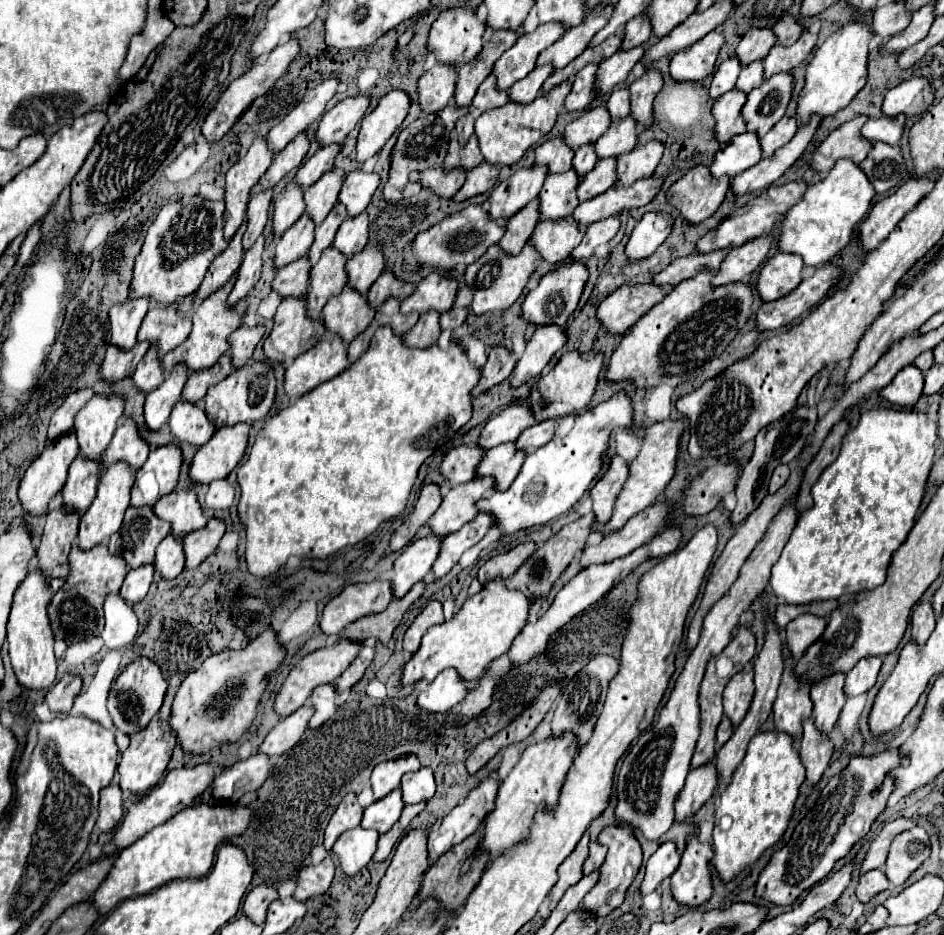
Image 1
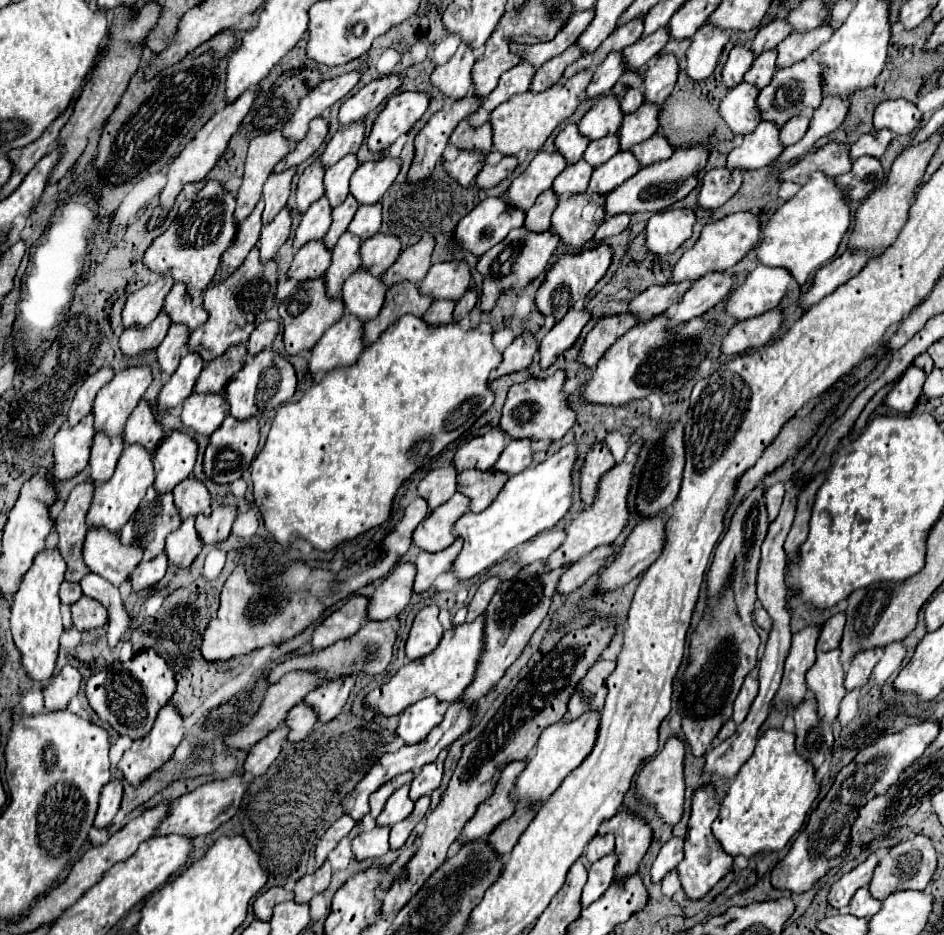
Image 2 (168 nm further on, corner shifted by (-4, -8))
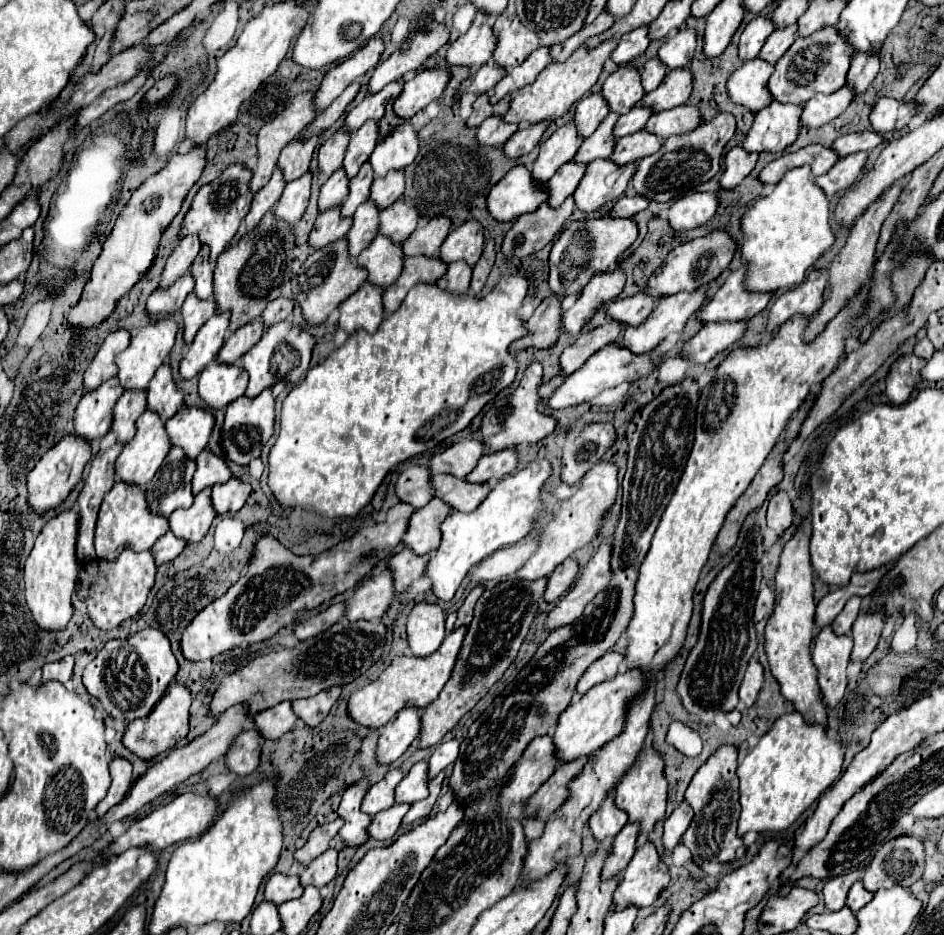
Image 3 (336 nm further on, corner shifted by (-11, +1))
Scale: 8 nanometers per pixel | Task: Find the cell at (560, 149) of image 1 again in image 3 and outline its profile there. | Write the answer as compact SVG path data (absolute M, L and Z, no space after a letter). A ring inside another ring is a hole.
M592 93L588 97L584 97L578 107L576 107L576 115L574 115L574 123L578 127L578 133L582 137L588 137L596 131L596 127L600 125L600 121L608 115L608 107L606 101L602 99L600 93Z

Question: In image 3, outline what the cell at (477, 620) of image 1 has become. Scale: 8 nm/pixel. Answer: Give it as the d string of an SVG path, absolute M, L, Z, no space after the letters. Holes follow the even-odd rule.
M460 627L456 631L452 631L450 635L446 635L442 647L434 653L428 655L426 659L422 657L396 657L390 667L386 667L382 671L382 675L362 687L360 691L352 693L348 699L348 717L360 725L360 727L368 727L368 729L380 729L388 723L388 719L392 719L402 707L418 707L424 709L426 705L430 705L442 691L442 687L446 685L446 681L450 679L456 655L462 647L462 639L466 635L466 627Z

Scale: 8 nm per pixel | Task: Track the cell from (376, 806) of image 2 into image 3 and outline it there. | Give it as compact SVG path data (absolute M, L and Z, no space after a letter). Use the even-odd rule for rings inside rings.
M390 769L382 781L372 785L362 801L362 811L368 815L376 815L394 805L394 787L402 781L402 773L398 769Z

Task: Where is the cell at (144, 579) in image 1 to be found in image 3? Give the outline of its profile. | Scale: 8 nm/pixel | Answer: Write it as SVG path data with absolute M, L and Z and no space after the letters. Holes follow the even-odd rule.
M168 531L168 533L166 533L166 535L162 535L162 537L154 543L154 547L152 547L154 561L156 561L158 565L168 563L168 561L176 559L176 557L182 553L182 549L184 549L184 547L186 547L186 541L182 541L182 539L178 539L178 537L174 537L174 533L172 533L172 531Z

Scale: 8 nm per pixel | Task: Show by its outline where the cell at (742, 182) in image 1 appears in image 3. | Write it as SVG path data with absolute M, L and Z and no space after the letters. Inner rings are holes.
M852 55L848 81L854 83L856 95L866 91L876 73L878 73L878 55Z

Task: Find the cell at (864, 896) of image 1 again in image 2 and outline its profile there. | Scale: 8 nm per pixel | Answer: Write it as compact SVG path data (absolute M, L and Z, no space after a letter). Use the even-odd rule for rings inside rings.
M867 886L865 888L859 888L855 892L855 896L851 898L851 904L849 904L849 912L853 916L859 916L859 918L871 918L875 912L879 912L881 908L881 900L875 900L871 896L871 892L867 892Z

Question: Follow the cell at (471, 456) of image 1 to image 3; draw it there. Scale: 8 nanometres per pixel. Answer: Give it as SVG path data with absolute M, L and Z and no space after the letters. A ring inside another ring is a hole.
M414 465L414 467L404 469L398 475L398 481L396 481L396 497L402 503L412 505L414 509L420 509L434 495L434 489L430 489L430 487L432 487L430 485L430 471L426 467Z

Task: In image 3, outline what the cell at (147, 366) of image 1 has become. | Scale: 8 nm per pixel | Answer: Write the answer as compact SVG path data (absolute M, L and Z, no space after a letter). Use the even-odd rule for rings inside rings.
M190 293L182 305L182 323L184 323L184 341L190 345L196 331L216 313L216 299L198 299L194 293Z

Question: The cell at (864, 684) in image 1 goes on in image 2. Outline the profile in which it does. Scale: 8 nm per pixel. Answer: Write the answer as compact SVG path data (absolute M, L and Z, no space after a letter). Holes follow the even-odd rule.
M873 648L873 650L865 650L865 652L859 652L853 662L851 662L851 668L847 670L847 676L845 676L845 688L851 692L855 688L863 688L869 678L871 678L871 672L873 668L877 666L877 662L881 660L883 656L883 650L881 648Z

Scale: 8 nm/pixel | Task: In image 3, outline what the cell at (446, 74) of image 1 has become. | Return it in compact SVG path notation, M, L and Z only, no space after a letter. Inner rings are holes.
M478 11L470 29L460 35L446 53L450 65L466 65L476 71L494 53L494 29L486 13Z

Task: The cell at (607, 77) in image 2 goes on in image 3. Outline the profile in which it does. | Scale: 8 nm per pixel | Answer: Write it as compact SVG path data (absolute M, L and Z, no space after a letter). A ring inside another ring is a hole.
M638 27L638 29L622 35L618 41L618 47L612 53L612 61L616 65L626 65L626 63L634 61L640 53L644 53L646 47L650 45L650 37L646 35L646 31L648 31L648 27L644 27L644 29Z

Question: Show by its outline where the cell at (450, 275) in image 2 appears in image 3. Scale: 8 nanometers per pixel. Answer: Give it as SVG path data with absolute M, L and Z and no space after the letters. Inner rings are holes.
M470 219L448 233L446 241L440 247L440 259L446 263L462 259L470 267L474 267L474 263L482 255L482 247L484 247L484 227L478 221Z

